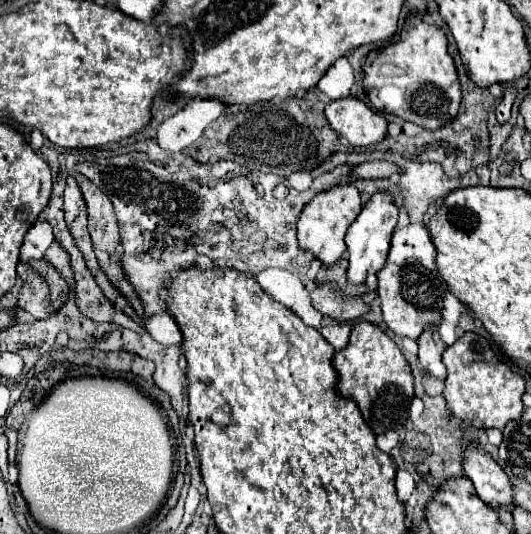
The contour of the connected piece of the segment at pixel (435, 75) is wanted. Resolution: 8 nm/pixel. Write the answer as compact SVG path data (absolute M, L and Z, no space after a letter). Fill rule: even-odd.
M408 16L404 20L404 28L396 42L386 44L384 48L372 50L364 62L364 90L374 108L383 113L394 114L402 120L418 124L428 130L436 130L444 126L460 106L460 82L456 74L454 60L448 56L448 40L446 34L434 24L424 22L420 16Z

